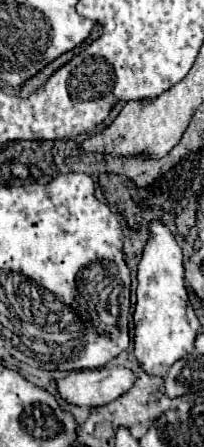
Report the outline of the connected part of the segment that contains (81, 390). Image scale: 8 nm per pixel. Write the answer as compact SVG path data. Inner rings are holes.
M121 365L101 369L71 371L57 381L57 389L67 403L73 405L107 405L127 393L135 385L135 373Z

